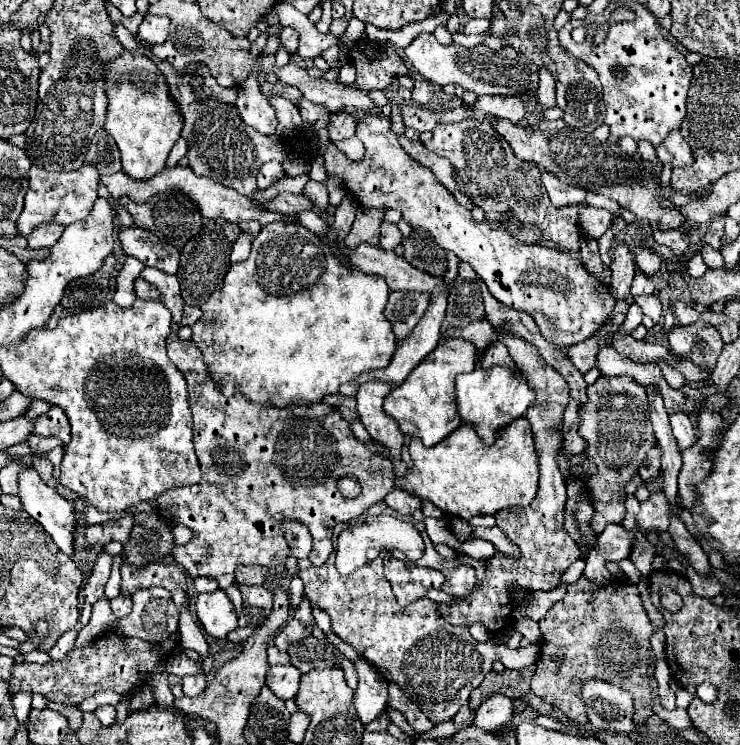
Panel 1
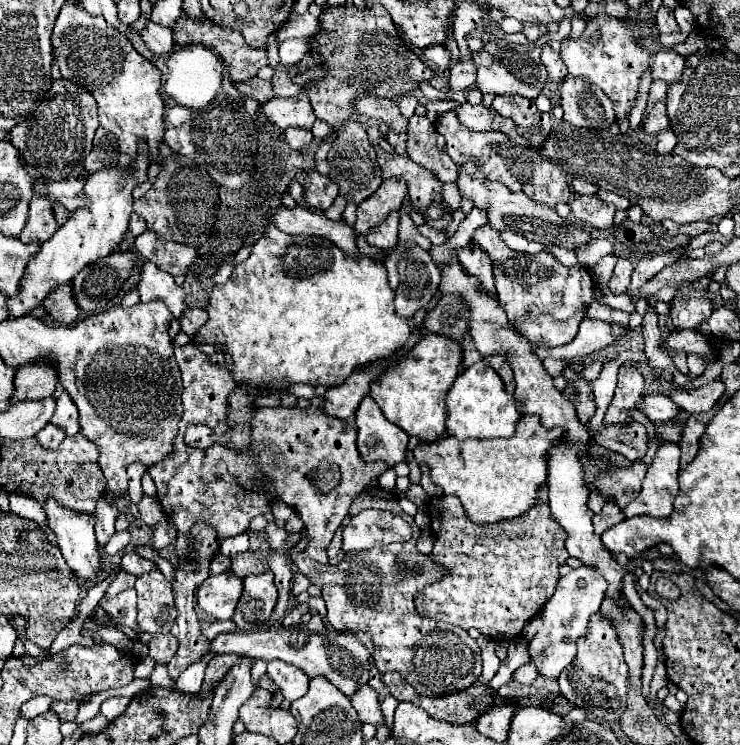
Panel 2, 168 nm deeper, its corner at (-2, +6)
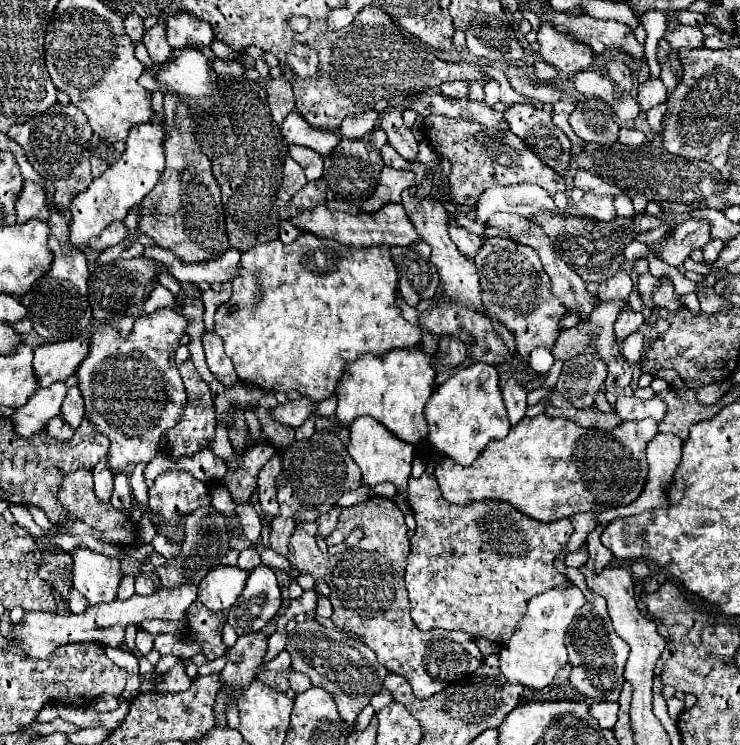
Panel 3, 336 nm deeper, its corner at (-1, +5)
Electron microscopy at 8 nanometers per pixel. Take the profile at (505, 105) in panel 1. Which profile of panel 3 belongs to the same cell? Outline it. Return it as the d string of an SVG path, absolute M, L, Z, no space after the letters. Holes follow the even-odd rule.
M513 104L505 110L505 120L511 132L515 132L543 164L557 174L569 168L571 142L565 132L553 124L549 112L529 104Z

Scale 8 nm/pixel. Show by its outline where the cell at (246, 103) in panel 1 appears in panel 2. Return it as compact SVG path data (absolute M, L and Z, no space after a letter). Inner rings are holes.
M304 91L290 99L270 99L260 105L260 113L266 115L282 131L288 127L310 129L316 119L314 111L310 109L310 99L304 95Z

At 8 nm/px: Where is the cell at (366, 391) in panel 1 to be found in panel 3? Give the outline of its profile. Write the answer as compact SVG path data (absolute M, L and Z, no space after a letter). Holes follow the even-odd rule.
M361 416L353 422L351 430L351 440L349 440L349 454L355 460L355 464L361 468L363 474L363 482L367 482L367 486L375 486L381 482L391 482L397 488L397 494L393 496L393 502L397 502L397 506L403 510L407 526L413 530L415 528L415 520L411 514L411 508L407 504L407 490L405 490L405 482L411 476L411 462L415 456L415 446L397 440L391 432L387 432L383 426L379 426L377 420L369 418L369 416Z

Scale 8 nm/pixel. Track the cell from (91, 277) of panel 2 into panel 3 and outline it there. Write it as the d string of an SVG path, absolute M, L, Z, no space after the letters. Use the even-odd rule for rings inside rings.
M145 256L133 260L115 260L107 266L97 266L89 276L89 304L93 308L93 318L97 322L111 324L125 316L131 306L145 302L157 284L159 270L165 270L165 266Z

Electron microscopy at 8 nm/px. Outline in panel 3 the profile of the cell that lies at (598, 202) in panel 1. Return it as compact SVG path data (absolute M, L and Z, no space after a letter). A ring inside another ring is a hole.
M617 196L615 208L617 208L617 216L621 216L621 218L633 218L635 216L635 208L633 208L629 196Z

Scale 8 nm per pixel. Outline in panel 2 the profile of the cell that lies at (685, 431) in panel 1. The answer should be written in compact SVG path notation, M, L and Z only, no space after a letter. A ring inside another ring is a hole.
M650 393L642 401L642 411L650 421L672 421L678 415L680 407L666 395Z

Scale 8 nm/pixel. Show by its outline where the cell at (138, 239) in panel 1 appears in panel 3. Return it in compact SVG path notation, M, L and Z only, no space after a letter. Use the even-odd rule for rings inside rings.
M159 246L145 248L145 256L165 264L165 268L169 268L173 278L177 278L179 282L193 282L193 284L231 282L239 274L239 260L241 260L241 252L237 248L231 248L221 258L203 262L203 264L185 264L177 260L173 252Z

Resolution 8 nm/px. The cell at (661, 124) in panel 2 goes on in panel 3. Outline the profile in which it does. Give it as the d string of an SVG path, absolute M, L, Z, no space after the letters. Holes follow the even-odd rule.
M649 78L637 88L637 102L643 110L649 110L667 100L667 90L659 78Z

